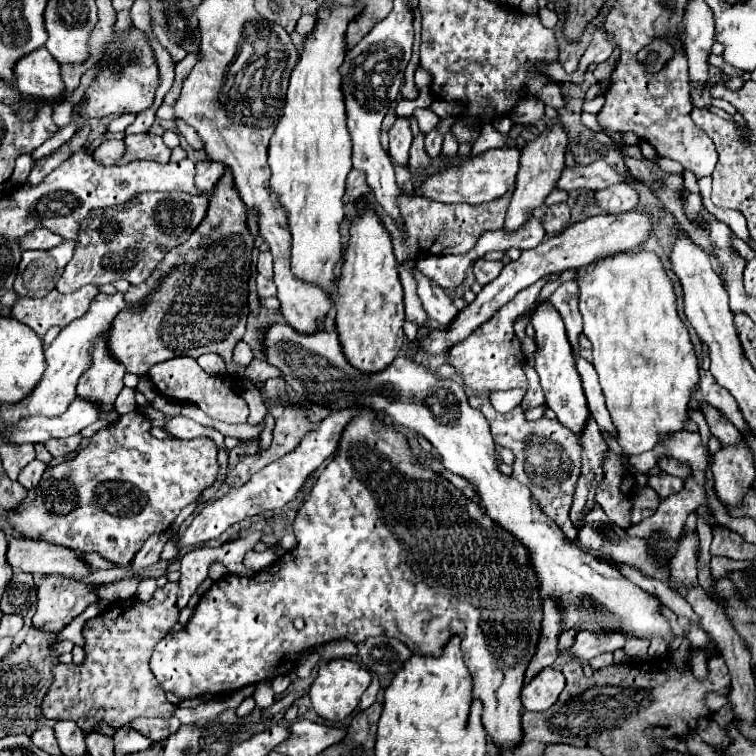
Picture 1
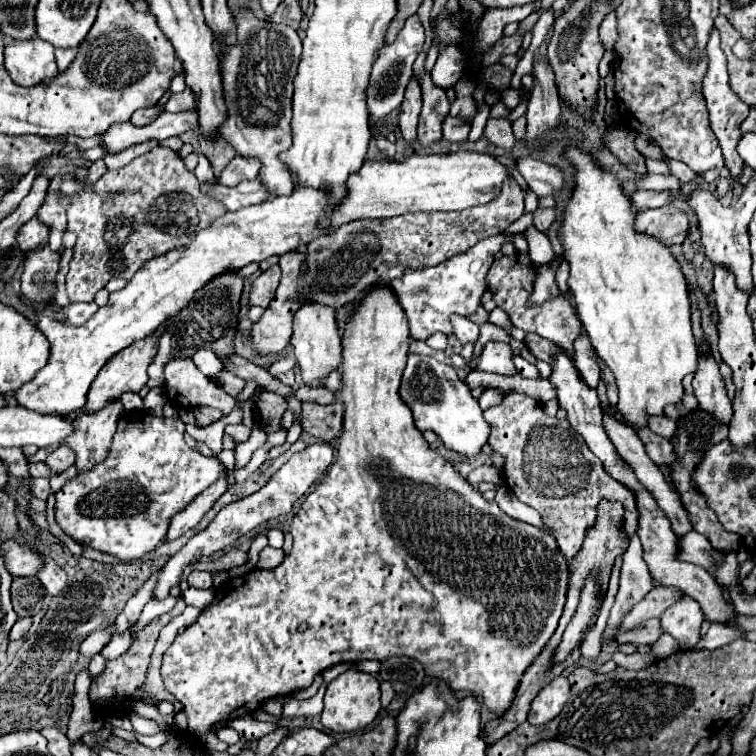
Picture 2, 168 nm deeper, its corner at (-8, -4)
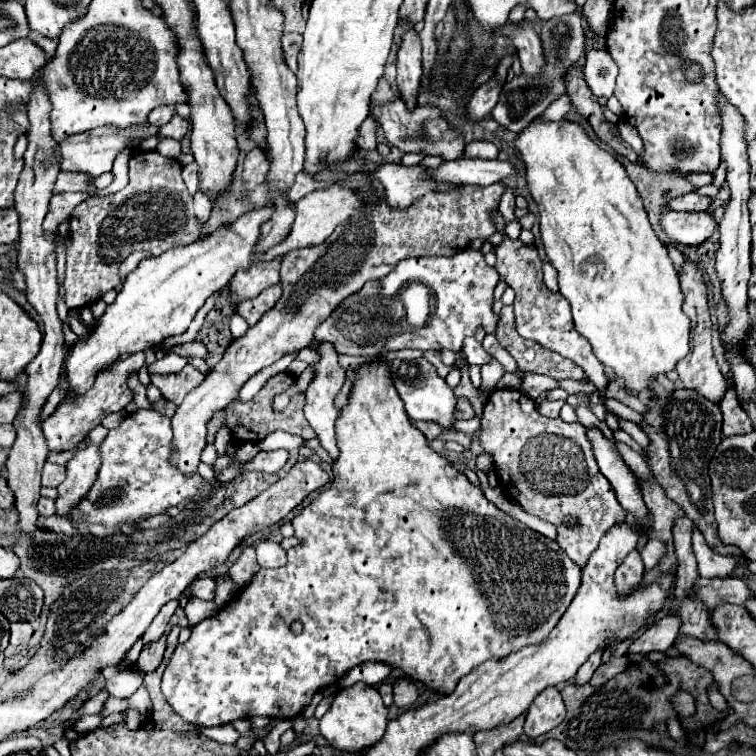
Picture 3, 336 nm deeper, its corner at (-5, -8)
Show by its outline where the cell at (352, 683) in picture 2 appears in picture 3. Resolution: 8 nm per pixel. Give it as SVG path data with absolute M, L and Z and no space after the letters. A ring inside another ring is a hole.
M354 684L344 688L332 702L330 710L320 720L320 734L328 740L328 744L340 752L362 752L376 742L382 740L388 724L388 708L384 706L376 688L368 684Z

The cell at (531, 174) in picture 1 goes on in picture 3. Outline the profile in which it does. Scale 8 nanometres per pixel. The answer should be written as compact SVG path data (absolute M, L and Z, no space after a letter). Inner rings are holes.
M508 20L504 26L496 28L494 32L502 34L514 42L514 46L518 50L518 58L522 62L522 70L526 74L538 74L540 72L540 66L544 66L542 42L528 20L522 20L520 24L514 24Z

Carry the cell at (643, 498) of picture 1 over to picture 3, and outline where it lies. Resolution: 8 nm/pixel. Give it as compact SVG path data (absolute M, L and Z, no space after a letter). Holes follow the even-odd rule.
M494 390L484 406L480 430L480 446L494 458L496 474L504 482L502 488L528 514L552 522L558 528L556 542L560 548L578 566L584 566L604 530L626 518L610 482L598 470L584 426L580 422L568 424L560 418L542 416L534 400L520 390ZM564 514L576 514L578 526L560 526Z

